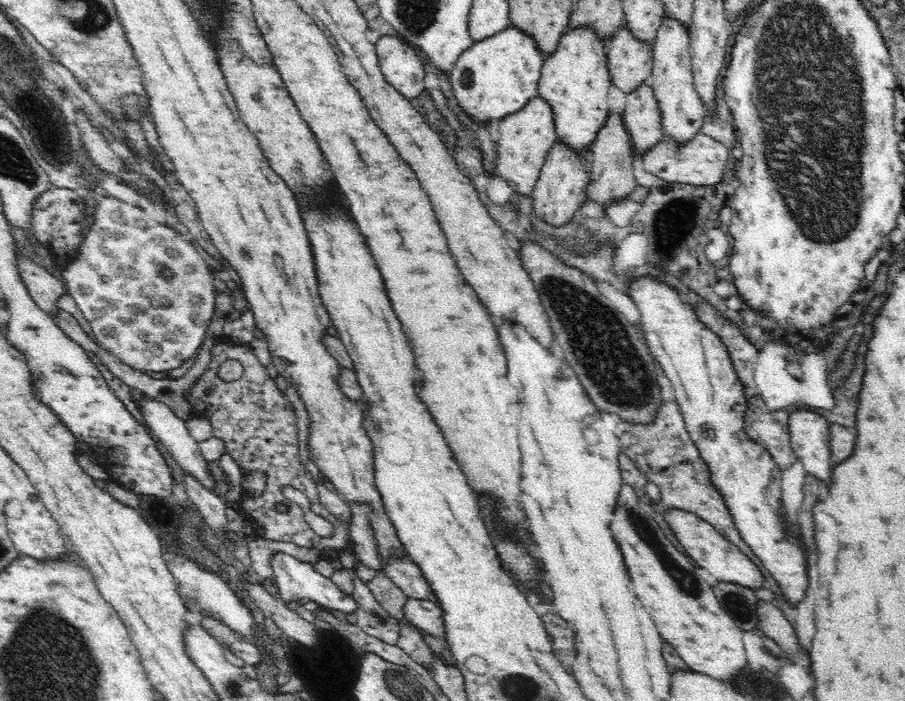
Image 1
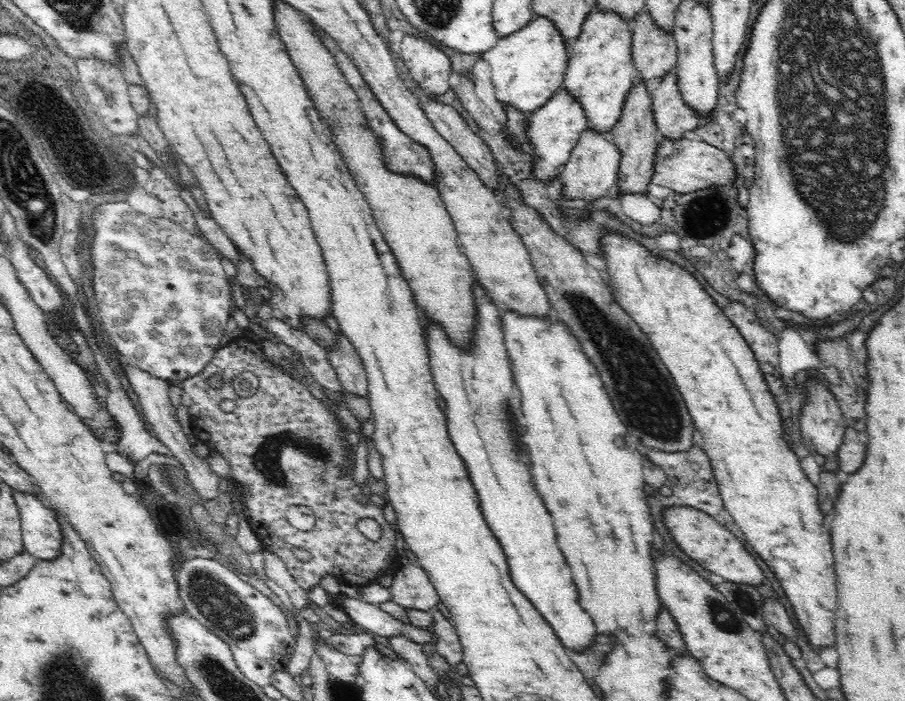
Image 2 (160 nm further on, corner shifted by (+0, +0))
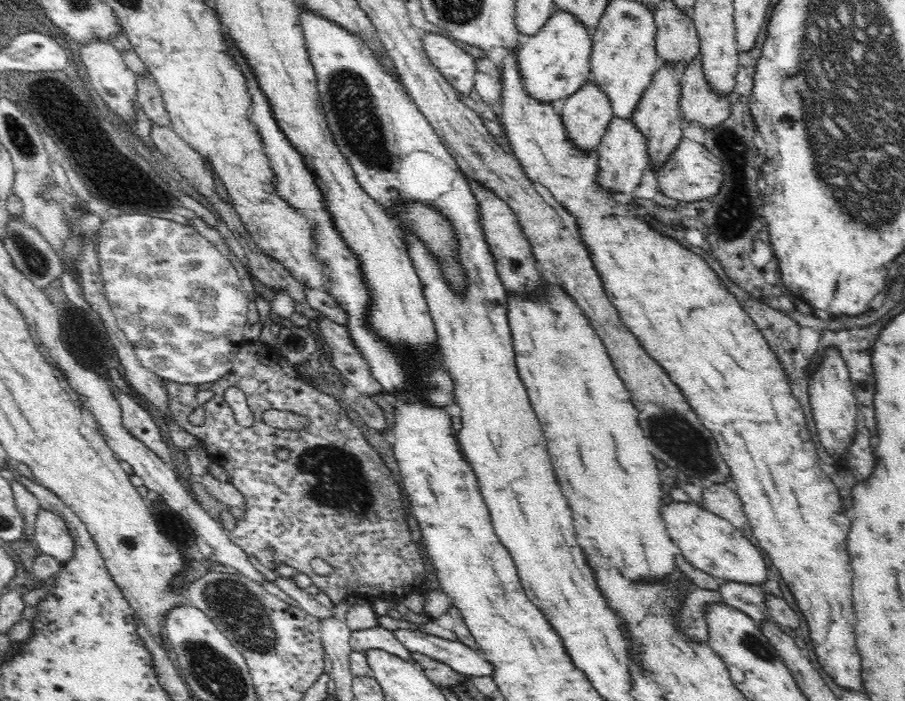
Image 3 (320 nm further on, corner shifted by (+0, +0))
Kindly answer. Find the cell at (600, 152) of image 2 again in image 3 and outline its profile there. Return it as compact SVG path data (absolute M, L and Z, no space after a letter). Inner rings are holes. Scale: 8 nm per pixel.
M614 118L608 126L602 142L595 148L599 154L599 184L606 190L622 193L627 202L632 199L632 193L640 186L644 170L649 166L656 168L651 162L648 152L647 138L628 119Z

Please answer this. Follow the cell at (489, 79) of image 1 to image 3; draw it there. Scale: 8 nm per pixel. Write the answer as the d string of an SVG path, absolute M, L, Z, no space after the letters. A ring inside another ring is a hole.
M556 9L535 35L527 35L518 43L517 60L527 91L540 102L561 102L590 80L589 56L592 50L592 30L581 24L576 16Z

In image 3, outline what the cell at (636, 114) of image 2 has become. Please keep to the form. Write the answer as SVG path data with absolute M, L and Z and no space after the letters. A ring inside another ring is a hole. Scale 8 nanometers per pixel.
M664 64L653 74L652 82L641 95L640 102L632 113L630 121L637 127L638 132L645 134L651 162L656 164L656 167L667 161L683 141L685 121L678 115L682 94L681 78L678 76L675 65Z

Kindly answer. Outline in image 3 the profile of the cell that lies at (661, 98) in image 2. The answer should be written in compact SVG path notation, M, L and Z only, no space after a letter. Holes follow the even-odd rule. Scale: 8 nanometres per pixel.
M701 57L681 76L681 106L678 115L684 121L696 122L706 128L719 126L731 117L729 94L716 92L703 71Z

